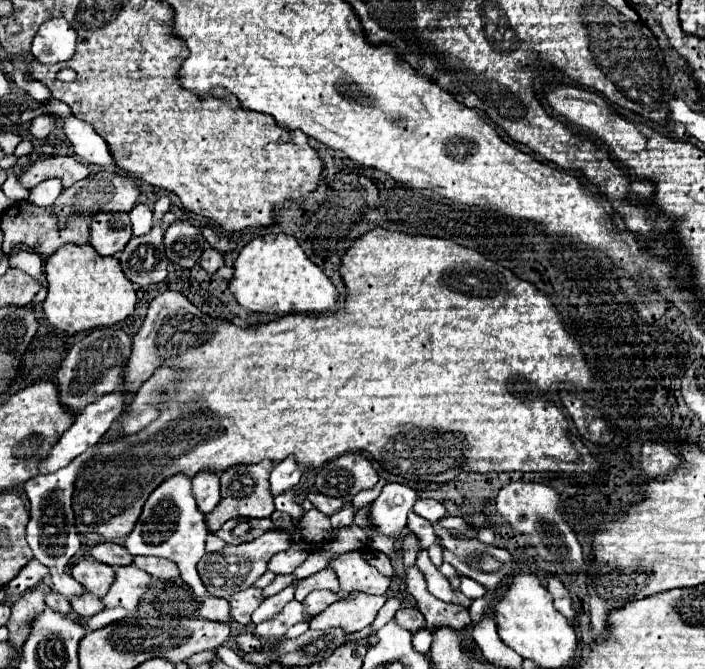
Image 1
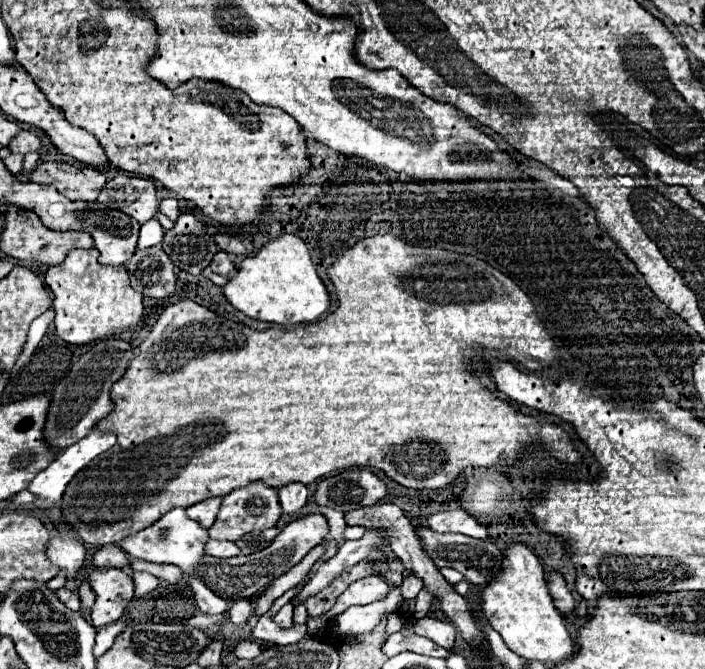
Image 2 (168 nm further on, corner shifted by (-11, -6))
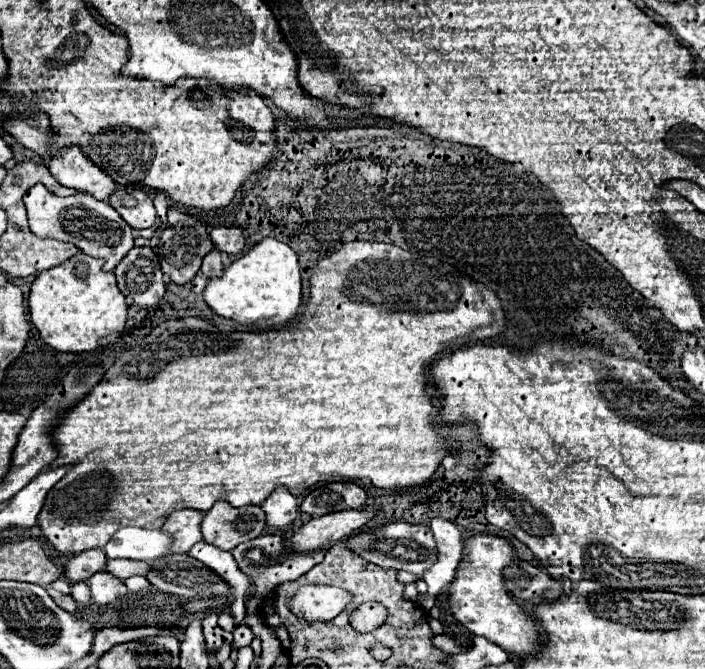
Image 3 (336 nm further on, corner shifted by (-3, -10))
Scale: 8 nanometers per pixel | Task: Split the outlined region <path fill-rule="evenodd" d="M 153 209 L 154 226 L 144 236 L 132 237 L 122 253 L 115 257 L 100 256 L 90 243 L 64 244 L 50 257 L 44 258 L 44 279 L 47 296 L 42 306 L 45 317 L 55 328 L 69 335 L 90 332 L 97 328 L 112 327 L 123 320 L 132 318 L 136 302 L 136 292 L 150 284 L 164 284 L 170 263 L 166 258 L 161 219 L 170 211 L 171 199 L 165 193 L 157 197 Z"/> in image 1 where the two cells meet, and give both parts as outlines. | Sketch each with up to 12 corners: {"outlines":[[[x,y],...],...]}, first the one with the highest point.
{"outlines":[[[157,197],[154,226],[132,237],[118,259],[138,290],[164,284],[166,258],[161,219],[171,199]],[[90,243],[44,258],[42,306],[69,335],[132,318],[138,288]]]}

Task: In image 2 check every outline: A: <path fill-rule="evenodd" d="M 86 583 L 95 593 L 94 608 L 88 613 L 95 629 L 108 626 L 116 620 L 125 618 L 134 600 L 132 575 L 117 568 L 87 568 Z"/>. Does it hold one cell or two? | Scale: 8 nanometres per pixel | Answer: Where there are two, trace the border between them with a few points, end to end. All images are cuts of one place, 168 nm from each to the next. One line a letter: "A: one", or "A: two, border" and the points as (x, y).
A: one

